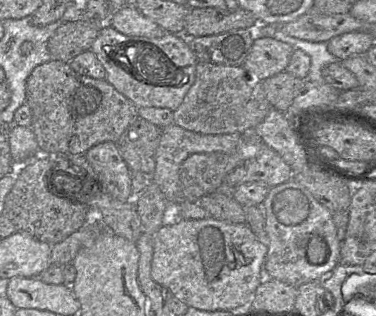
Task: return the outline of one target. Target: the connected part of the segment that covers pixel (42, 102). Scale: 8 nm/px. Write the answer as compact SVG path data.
M51 60L41 64L32 71L26 82L26 104L29 106L32 113L32 123L30 128L35 134L39 146L39 153L43 156L85 155L87 151L98 144L104 142L116 143L124 131L140 118L137 106L123 94L118 92L106 79L94 79L89 76L80 75L71 68L69 63L58 60Z

